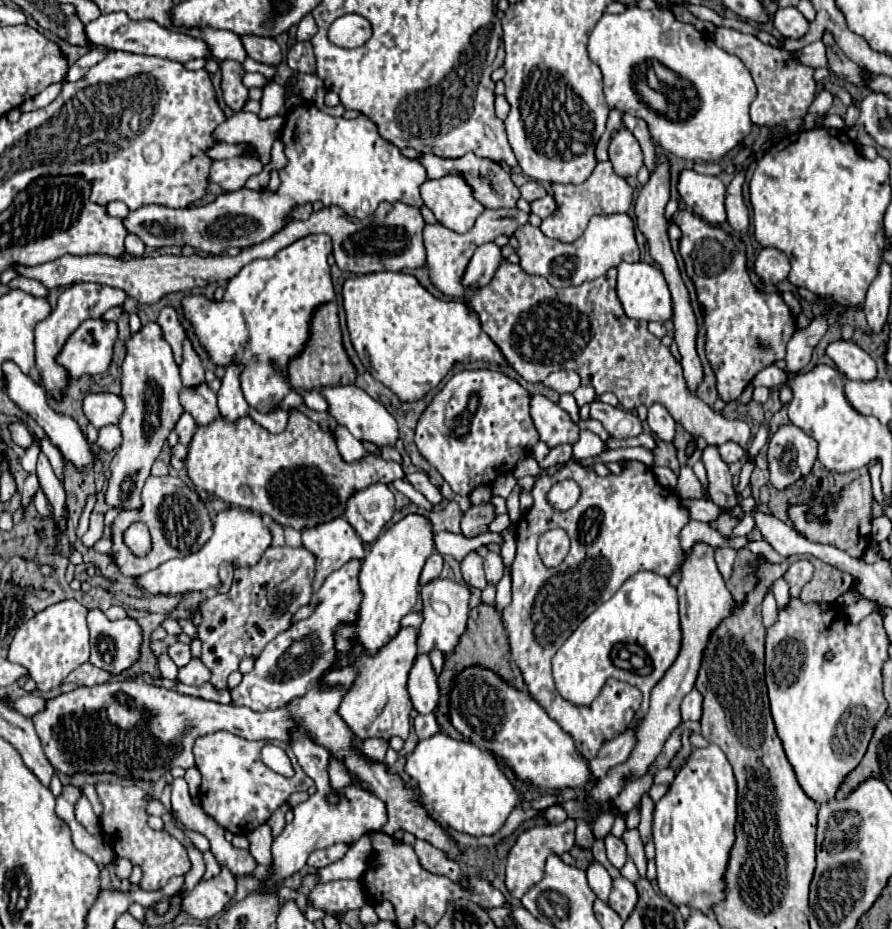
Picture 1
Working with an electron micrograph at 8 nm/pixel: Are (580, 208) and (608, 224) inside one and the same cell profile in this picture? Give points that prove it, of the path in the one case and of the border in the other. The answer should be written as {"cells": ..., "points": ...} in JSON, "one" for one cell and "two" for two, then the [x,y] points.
{"cells":"two","points":[[539,227],[548,238],[572,243],[582,236],[588,227],[589,221],[594,216],[627,213]]}

